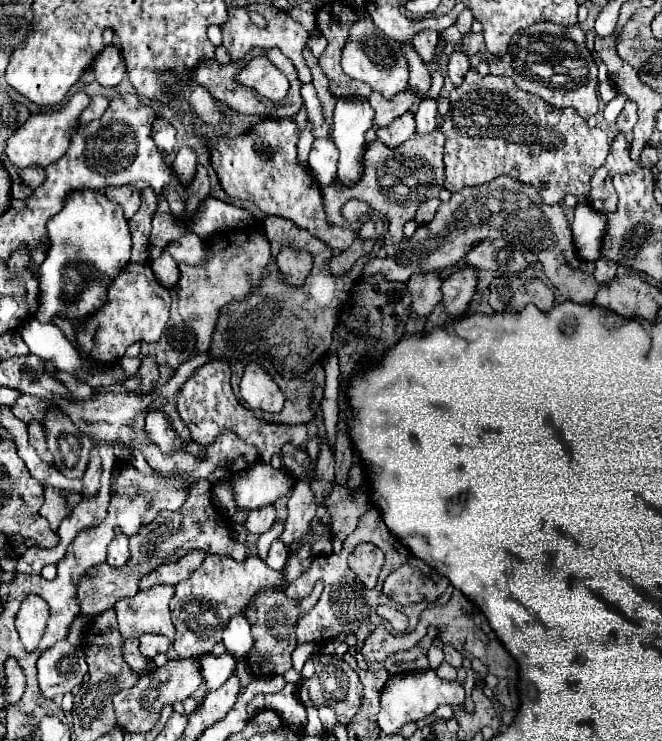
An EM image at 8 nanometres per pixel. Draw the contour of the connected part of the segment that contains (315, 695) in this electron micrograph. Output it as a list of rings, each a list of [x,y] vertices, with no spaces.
[[[314,655],[314,665],[316,665],[314,677],[302,679],[298,685],[300,701],[304,705],[314,705],[314,707],[328,705],[336,711],[338,723],[348,725],[362,705],[362,683],[358,675],[352,671],[352,667],[344,659],[338,659],[332,655]]]

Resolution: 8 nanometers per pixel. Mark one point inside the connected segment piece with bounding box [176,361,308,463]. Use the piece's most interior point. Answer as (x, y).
(206, 404)

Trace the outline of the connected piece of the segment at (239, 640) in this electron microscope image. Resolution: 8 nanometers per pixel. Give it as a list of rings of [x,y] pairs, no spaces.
[[[232,615],[226,629],[224,629],[224,645],[228,653],[236,655],[238,661],[246,661],[248,651],[252,647],[252,633],[250,623],[244,615]]]

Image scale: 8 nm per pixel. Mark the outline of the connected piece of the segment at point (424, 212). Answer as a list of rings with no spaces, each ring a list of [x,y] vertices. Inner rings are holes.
[[[430,199],[428,203],[422,203],[418,207],[418,213],[416,213],[416,223],[418,225],[424,225],[424,223],[430,223],[434,219],[434,213],[440,205],[440,199]]]

